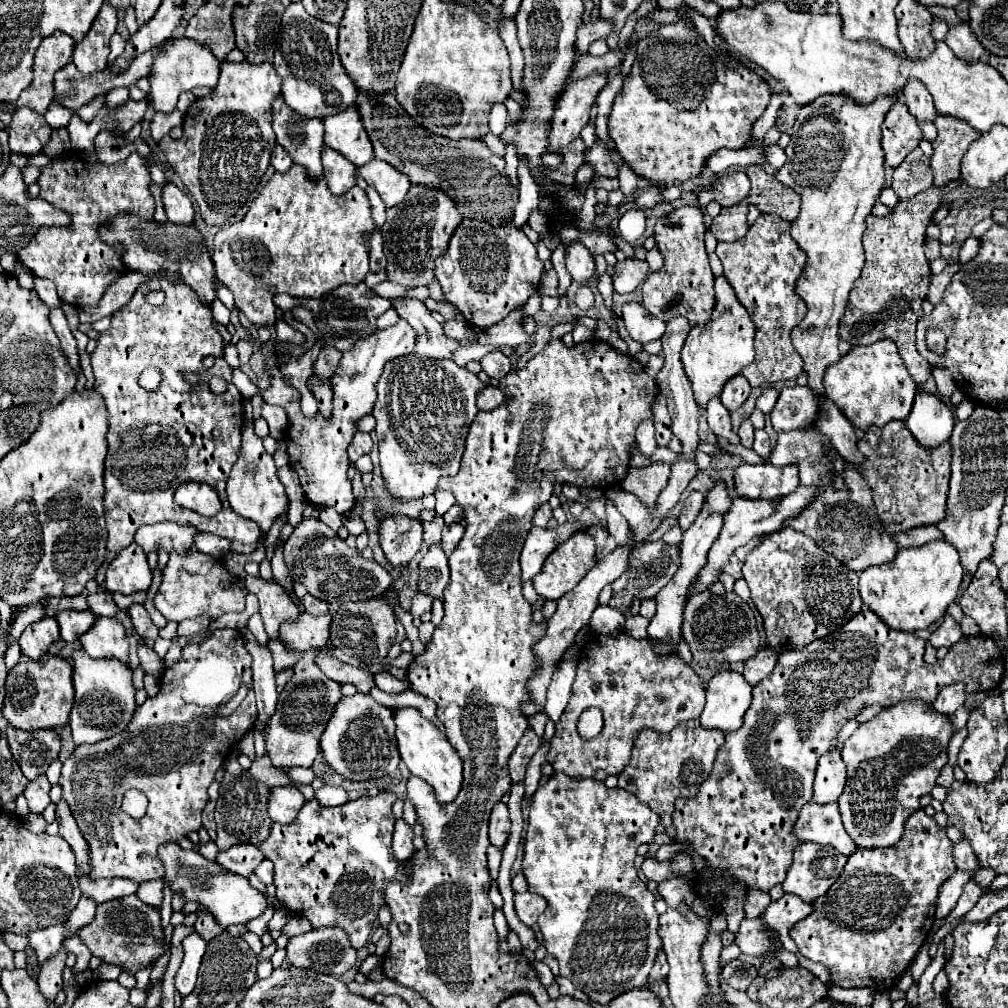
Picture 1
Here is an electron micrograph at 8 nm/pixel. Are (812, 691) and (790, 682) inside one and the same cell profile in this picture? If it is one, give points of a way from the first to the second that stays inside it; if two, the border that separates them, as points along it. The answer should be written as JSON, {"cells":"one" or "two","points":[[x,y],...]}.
{"cells":"one","points":[[801,687]]}

